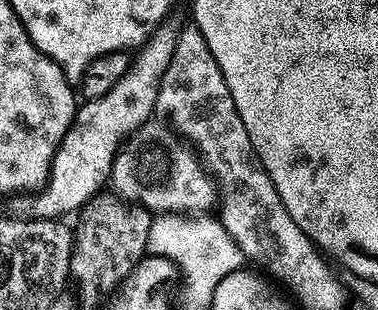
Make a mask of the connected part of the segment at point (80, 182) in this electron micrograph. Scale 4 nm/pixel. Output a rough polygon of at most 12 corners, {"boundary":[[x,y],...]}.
{"boundary":[[165,18],[123,77],[78,106],[53,158],[51,210],[80,212],[154,118],[182,20]]}

